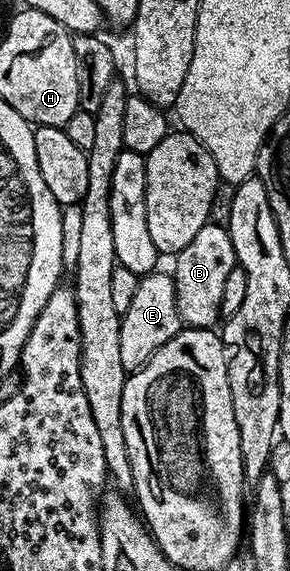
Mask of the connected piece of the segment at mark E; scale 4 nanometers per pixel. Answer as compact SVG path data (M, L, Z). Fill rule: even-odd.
M156 269L150 275L144 275L137 285L137 293L133 293L133 302L119 320L121 325L121 365L128 373L139 371L177 333L184 330L185 324L178 313L177 289L171 273Z

